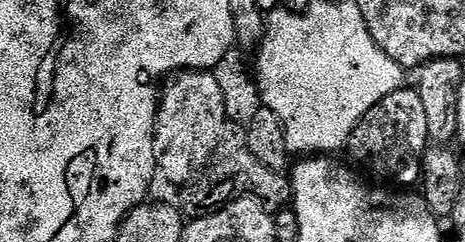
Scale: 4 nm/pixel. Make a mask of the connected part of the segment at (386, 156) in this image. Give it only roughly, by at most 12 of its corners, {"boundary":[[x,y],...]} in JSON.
{"boundary":[[414,87],[385,94],[351,131],[356,165],[411,186],[429,147]]}

